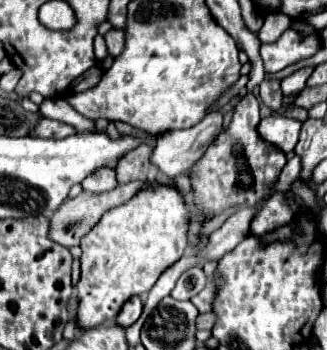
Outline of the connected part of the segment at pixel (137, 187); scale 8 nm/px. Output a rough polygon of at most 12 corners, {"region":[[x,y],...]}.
{"region":[[176,179],[132,181],[106,193],[68,199],[50,219],[50,239],[64,247],[80,239],[102,213],[130,201],[138,191]]}

